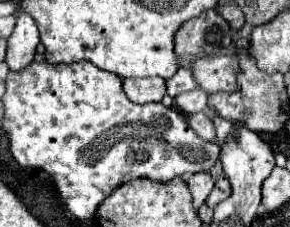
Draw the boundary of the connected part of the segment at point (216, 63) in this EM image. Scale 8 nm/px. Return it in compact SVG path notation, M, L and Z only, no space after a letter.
M201 57L191 63L191 71L205 93L231 93L237 87L237 57Z

